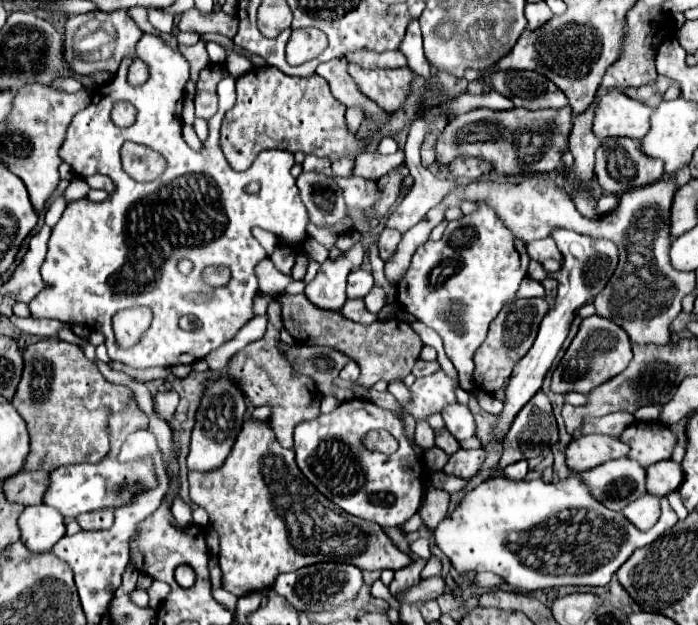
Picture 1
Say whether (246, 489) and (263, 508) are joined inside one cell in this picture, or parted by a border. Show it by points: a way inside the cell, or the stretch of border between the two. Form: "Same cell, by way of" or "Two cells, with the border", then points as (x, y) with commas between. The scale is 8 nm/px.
Same cell, by way of (249, 504)

